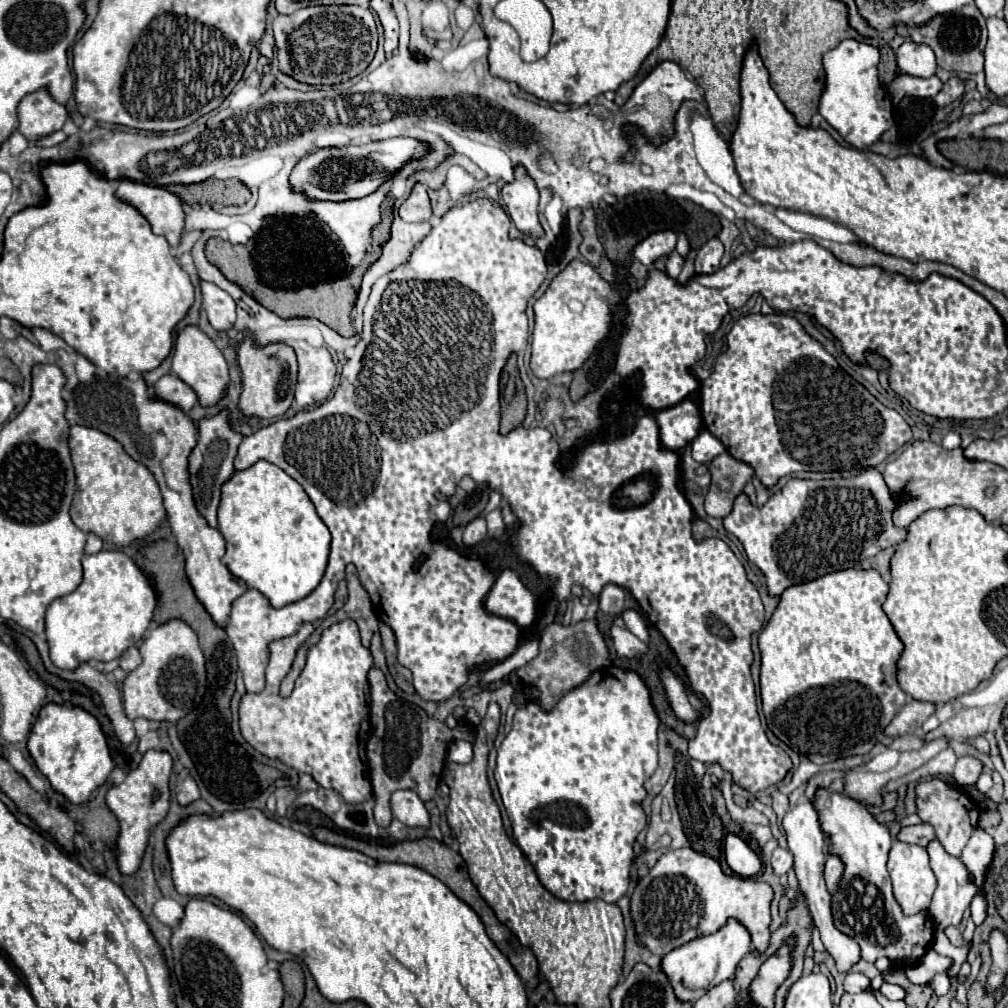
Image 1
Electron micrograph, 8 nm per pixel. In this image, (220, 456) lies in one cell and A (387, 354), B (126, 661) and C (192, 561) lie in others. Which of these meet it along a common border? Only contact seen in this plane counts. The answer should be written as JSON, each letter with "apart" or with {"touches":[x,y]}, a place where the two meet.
{"A":{"touches":[236,454]},"B":"apart","C":{"touches":[192,487]}}

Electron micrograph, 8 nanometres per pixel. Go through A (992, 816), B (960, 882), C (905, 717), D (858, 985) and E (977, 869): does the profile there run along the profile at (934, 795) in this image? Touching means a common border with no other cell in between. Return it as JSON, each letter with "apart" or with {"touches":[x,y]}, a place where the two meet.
{"A":{"touches":[978,818]},"B":{"touches":[945,849]},"C":"apart","D":"apart","E":{"touches":[967,841]}}

